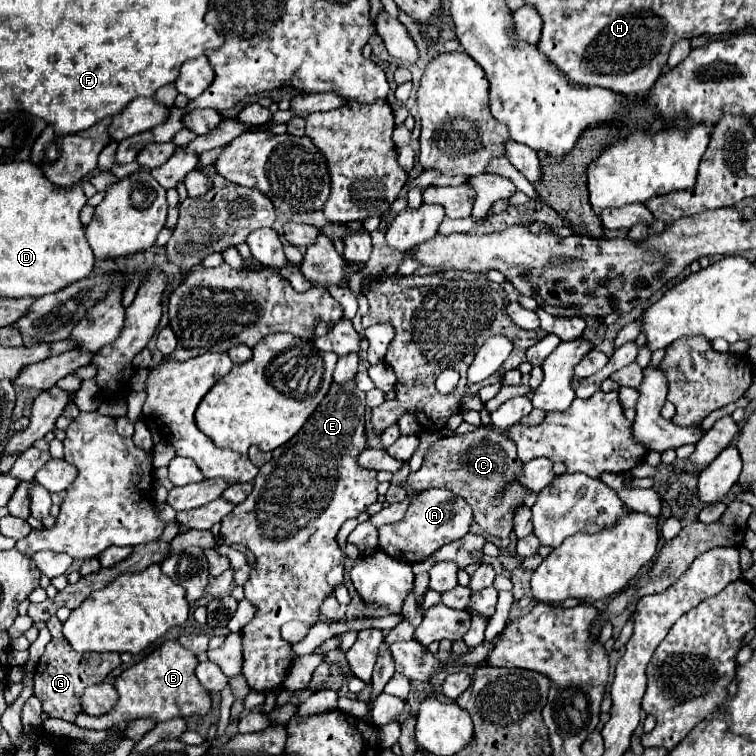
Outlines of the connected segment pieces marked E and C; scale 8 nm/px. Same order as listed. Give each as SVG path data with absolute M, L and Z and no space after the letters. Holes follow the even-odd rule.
M353 378L353 380L347 380L345 384L335 384L335 382L333 382L331 388L329 388L329 392L327 392L327 396L325 396L323 402L315 408L315 412L313 412L311 418L305 422L305 426L303 426L287 444L275 448L275 450L273 450L273 458L271 458L267 464L263 464L263 466L259 468L259 474L255 476L255 482L253 482L251 496L247 496L241 504L237 504L237 506L221 520L221 534L225 536L223 542L225 542L225 544L243 544L243 546L245 546L247 550L251 550L253 556L255 556L255 566L253 566L253 570L251 570L251 574L249 574L249 580L247 580L245 586L243 586L243 588L245 588L245 598L249 598L249 600L257 606L255 618L243 628L243 658L245 658L245 660L243 660L243 676L247 678L247 684L249 684L253 690L259 690L259 692L281 690L281 684L283 684L283 680L285 680L285 676L287 676L287 668L289 668L291 660L295 658L293 652L291 652L291 644L285 642L285 640L281 638L281 632L279 632L279 630L281 630L281 624L285 624L285 622L289 622L289 620L301 620L301 622L305 622L305 624L309 624L309 626L317 624L317 620L319 620L319 604L323 602L323 596L331 594L333 588L335 588L335 584L341 584L341 582L343 582L345 556L343 556L343 552L341 552L341 548L339 548L335 536L337 536L337 532L341 530L341 526L343 526L345 520L359 516L361 512L367 510L367 506L371 506L373 502L377 502L377 484L379 484L379 482L377 482L377 472L375 472L375 470L361 468L361 466L357 464L359 454L367 448L367 438L365 438L365 408L367 408L365 392L361 392L361 390L357 388L355 378Z
M479 426L471 434L437 440L429 448L423 466L417 472L409 474L407 484L415 492L423 492L435 486L447 486L453 494L471 504L477 524L487 534L507 538L513 530L513 510L521 506L523 498L529 494L529 490L517 482L517 474L521 472L521 468L523 462L519 462L517 458L515 444L511 444L511 440L507 440L493 428ZM507 480L511 480L511 488L503 488Z

